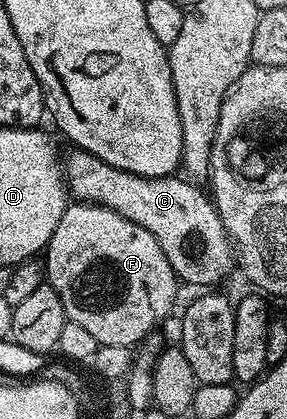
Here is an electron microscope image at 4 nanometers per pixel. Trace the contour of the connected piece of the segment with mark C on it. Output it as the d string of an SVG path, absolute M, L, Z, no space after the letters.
M70 150L70 153L65 153L64 175L69 195L75 201L99 204L108 210L116 210L116 214L136 222L136 226L144 226L144 230L148 230L152 234L152 238L156 238L156 242L160 242L160 250L164 250L172 270L178 275L178 279L183 285L218 284L230 271L235 271L234 245L231 244L230 236L224 230L224 222L216 210L213 199L205 191L202 193L198 189L201 187L197 183L178 174L160 178L132 174L128 170L108 166L108 162L81 150Z

